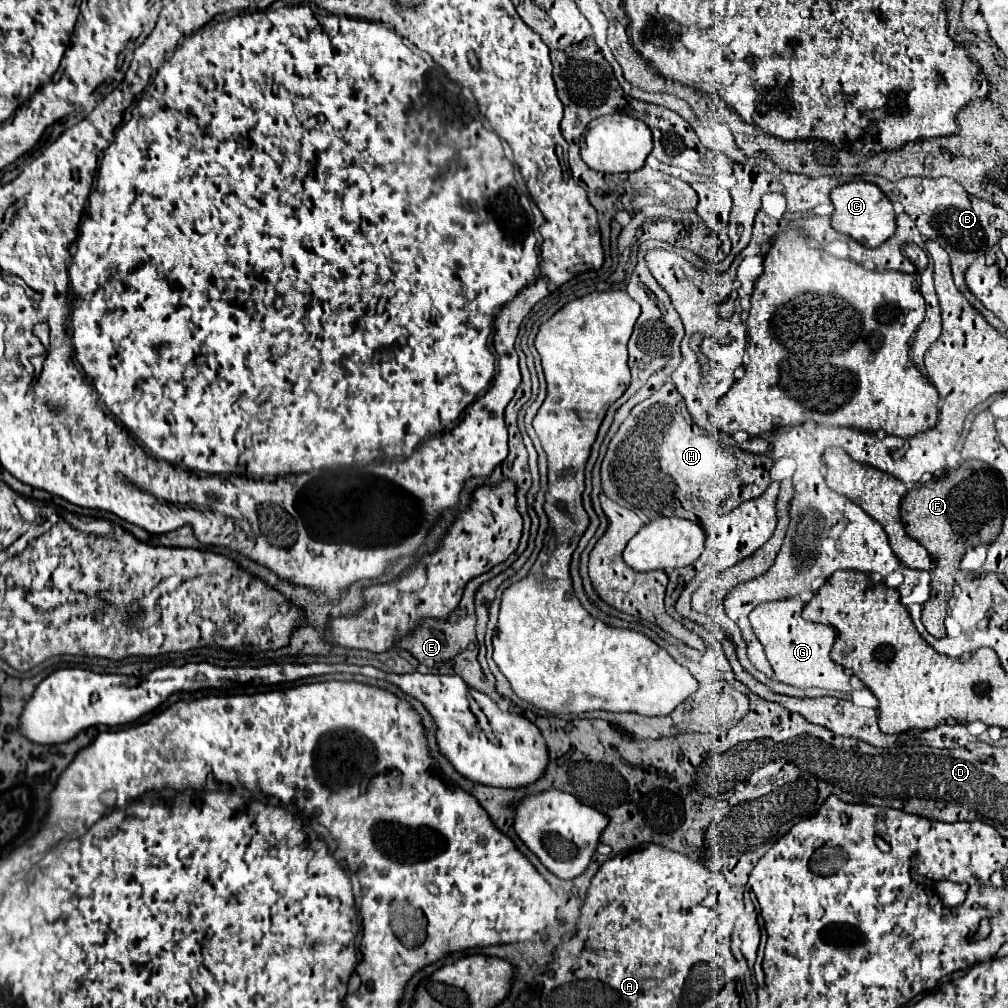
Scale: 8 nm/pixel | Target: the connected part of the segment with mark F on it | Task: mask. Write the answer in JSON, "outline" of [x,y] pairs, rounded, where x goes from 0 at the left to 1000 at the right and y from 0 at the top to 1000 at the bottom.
{"outline":[[[972,459],[972,461],[952,461],[950,465],[942,465],[937,471],[933,471],[931,475],[925,475],[917,481],[909,481],[905,487],[901,487],[893,499],[893,511],[895,511],[895,519],[901,527],[901,531],[905,535],[909,535],[913,541],[919,543],[919,547],[923,549],[923,555],[927,559],[927,563],[923,564],[925,576],[923,576],[923,594],[921,598],[915,600],[915,618],[919,622],[919,626],[927,632],[937,632],[938,624],[937,624],[937,614],[938,614],[938,606],[940,606],[940,596],[944,592],[944,580],[946,580],[946,570],[950,566],[952,555],[958,547],[958,541],[974,541],[974,539],[984,539],[992,525],[994,525],[994,517],[998,513],[998,485],[996,485],[996,477],[992,473],[990,467],[984,467],[980,461]]]}

